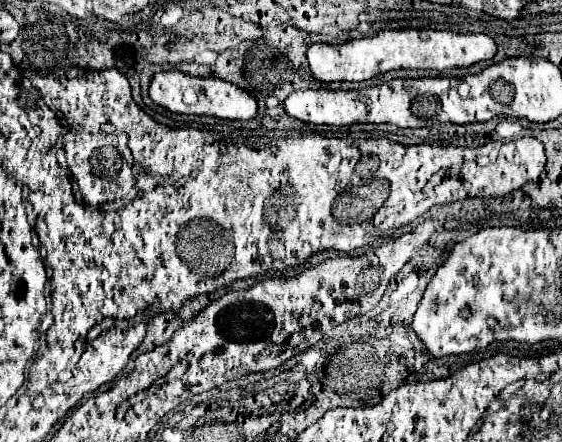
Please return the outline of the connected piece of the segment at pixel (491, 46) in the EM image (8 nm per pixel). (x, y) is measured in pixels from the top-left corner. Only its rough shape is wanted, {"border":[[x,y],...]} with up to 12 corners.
{"border":[[381,30],[311,44],[321,82],[369,80],[397,68],[457,68],[491,60],[485,34]]}

